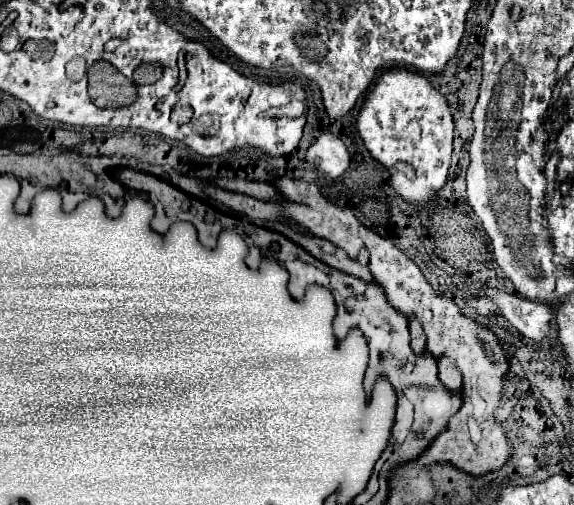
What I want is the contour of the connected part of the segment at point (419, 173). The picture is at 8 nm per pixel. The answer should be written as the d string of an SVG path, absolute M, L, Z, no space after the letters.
M387 70L379 78L377 86L365 100L365 106L357 118L357 130L371 152L371 156L381 162L389 172L389 184L407 204L415 208L429 206L435 194L445 186L451 154L453 154L453 118L447 100L429 84L427 78L407 72L407 70Z

